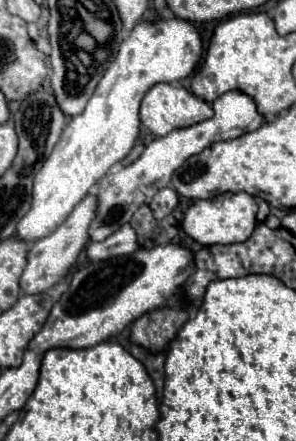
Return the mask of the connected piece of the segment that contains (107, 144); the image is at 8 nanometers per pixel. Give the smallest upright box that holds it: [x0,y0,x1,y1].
[16,19,202,241]

